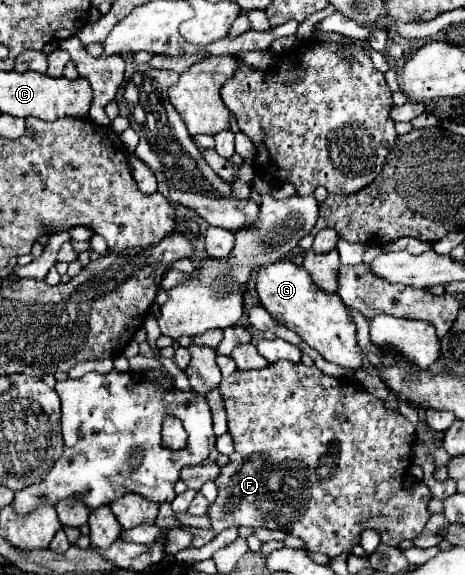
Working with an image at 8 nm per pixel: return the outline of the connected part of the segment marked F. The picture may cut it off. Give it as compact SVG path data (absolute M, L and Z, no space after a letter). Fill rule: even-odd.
M279 360L275 364L265 366L263 370L247 370L247 372L239 372L235 370L229 378L223 378L219 384L219 392L223 396L223 404L225 404L225 412L227 412L227 424L229 424L229 434L235 440L235 450L229 456L229 464L225 464L221 468L221 474L217 476L215 484L219 490L217 500L207 508L207 516L211 520L211 530L215 534L235 526L249 526L249 528L269 528L269 530L281 530L285 534L297 536L305 542L309 552L319 552L325 556L339 556L343 552L349 552L353 546L359 544L359 534L367 528L377 530L381 536L381 542L389 544L389 546L399 546L401 540L409 538L417 538L421 534L421 530L425 528L425 522L429 520L429 512L427 512L427 504L431 500L431 492L427 485L417 482L413 487L413 492L405 492L403 490L403 476L407 474L407 468L411 466L411 458L413 458L413 442L415 442L415 426L397 410L387 410L385 402L381 402L379 398L375 398L373 394L361 390L359 386L351 384L351 382L343 382L339 378L331 378L325 376L317 366L303 366L287 362L287 360Z

